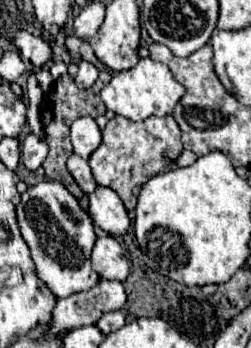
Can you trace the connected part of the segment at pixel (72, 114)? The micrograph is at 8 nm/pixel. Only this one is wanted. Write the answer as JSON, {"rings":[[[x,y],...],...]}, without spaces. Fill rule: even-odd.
{"rings":[[[63,75],[63,79],[51,87],[51,91],[43,97],[43,103],[41,103],[41,121],[43,121],[43,129],[45,129],[47,145],[49,145],[49,155],[47,155],[47,159],[43,161],[43,169],[45,169],[47,179],[59,181],[61,185],[65,185],[77,199],[81,199],[85,193],[77,187],[77,183],[75,183],[73,177],[69,175],[69,171],[67,171],[67,167],[65,167],[65,161],[67,161],[67,157],[73,153],[71,141],[69,141],[69,127],[71,127],[71,123],[73,123],[75,119],[79,119],[81,115],[99,117],[99,115],[103,115],[103,113],[101,113],[101,111],[95,111],[93,105],[89,105],[87,99],[81,99],[81,91],[77,89],[77,85],[75,85],[75,81],[73,81],[71,75]]]}

